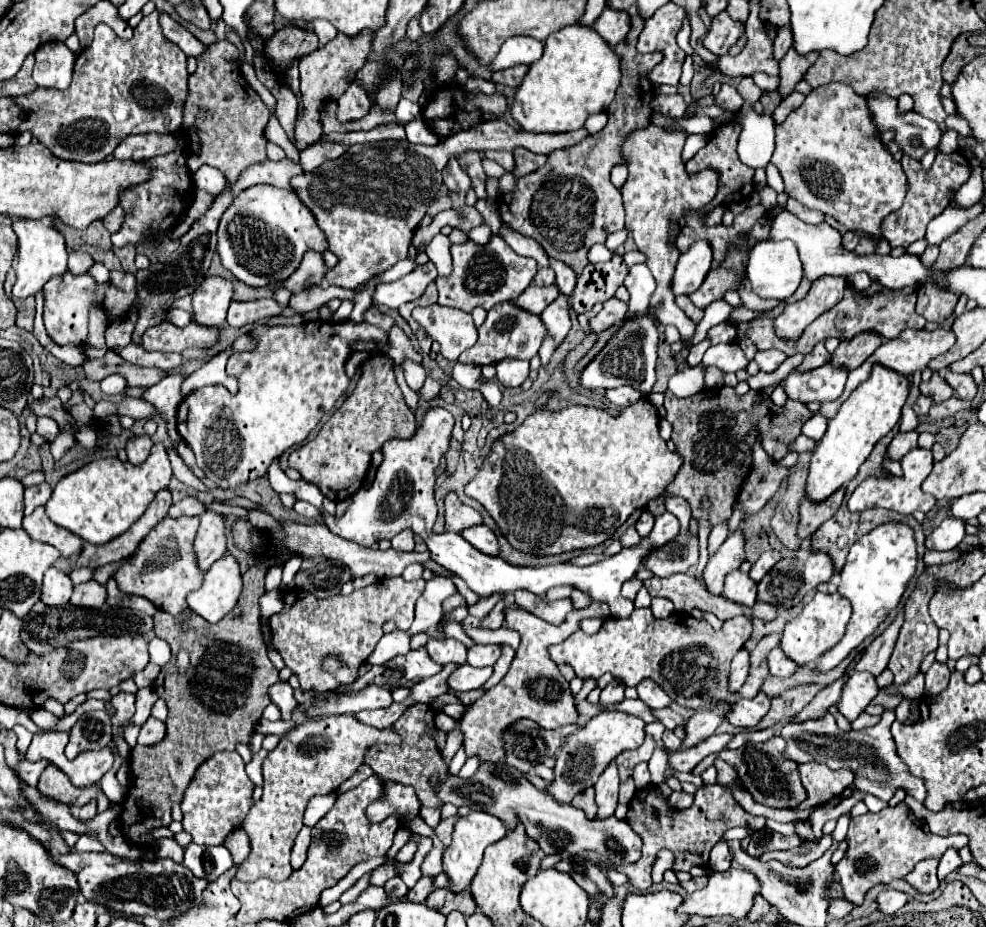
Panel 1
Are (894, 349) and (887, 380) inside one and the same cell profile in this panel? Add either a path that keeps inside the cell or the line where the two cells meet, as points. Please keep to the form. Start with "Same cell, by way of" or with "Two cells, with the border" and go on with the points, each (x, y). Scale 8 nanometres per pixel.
Two cells, with the border (829, 420), (838, 414), (844, 401), (850, 397), (856, 390), (856, 387), (870, 376), (870, 371), (876, 363), (911, 377)

